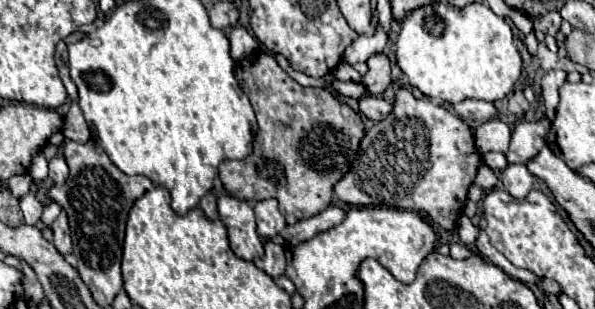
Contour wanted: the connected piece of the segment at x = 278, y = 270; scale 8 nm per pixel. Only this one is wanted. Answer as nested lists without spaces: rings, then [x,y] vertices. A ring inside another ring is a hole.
[[[266,242],[266,254],[264,258],[258,258],[254,260],[254,264],[264,270],[268,276],[272,278],[278,278],[284,274],[284,268],[286,268],[286,258],[284,258],[284,248],[274,244],[274,242]]]

